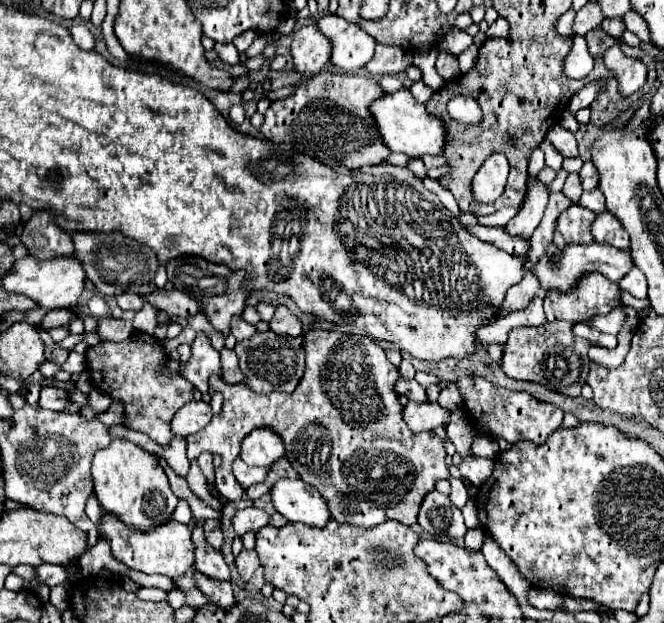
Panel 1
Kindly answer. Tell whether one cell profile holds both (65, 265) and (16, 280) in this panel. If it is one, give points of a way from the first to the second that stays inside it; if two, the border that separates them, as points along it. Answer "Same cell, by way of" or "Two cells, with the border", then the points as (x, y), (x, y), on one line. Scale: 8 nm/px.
Same cell, by way of (29, 285)

